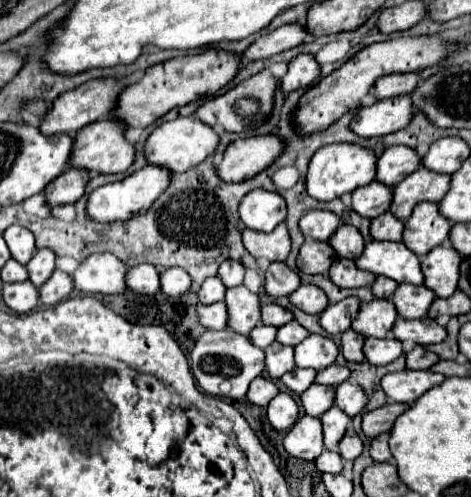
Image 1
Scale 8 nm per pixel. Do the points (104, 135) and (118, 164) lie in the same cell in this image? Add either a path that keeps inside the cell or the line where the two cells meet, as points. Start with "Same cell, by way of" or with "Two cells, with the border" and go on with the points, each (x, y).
Same cell, by way of (119, 145)

